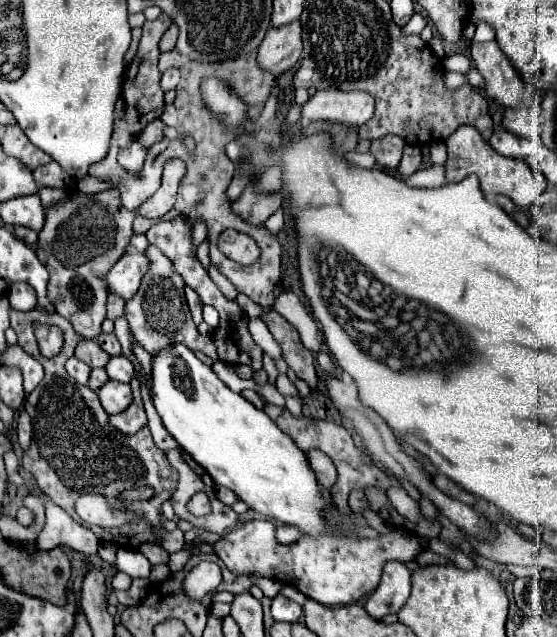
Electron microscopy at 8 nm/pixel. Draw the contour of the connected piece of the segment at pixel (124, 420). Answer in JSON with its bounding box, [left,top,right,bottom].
[109,373,147,433]

